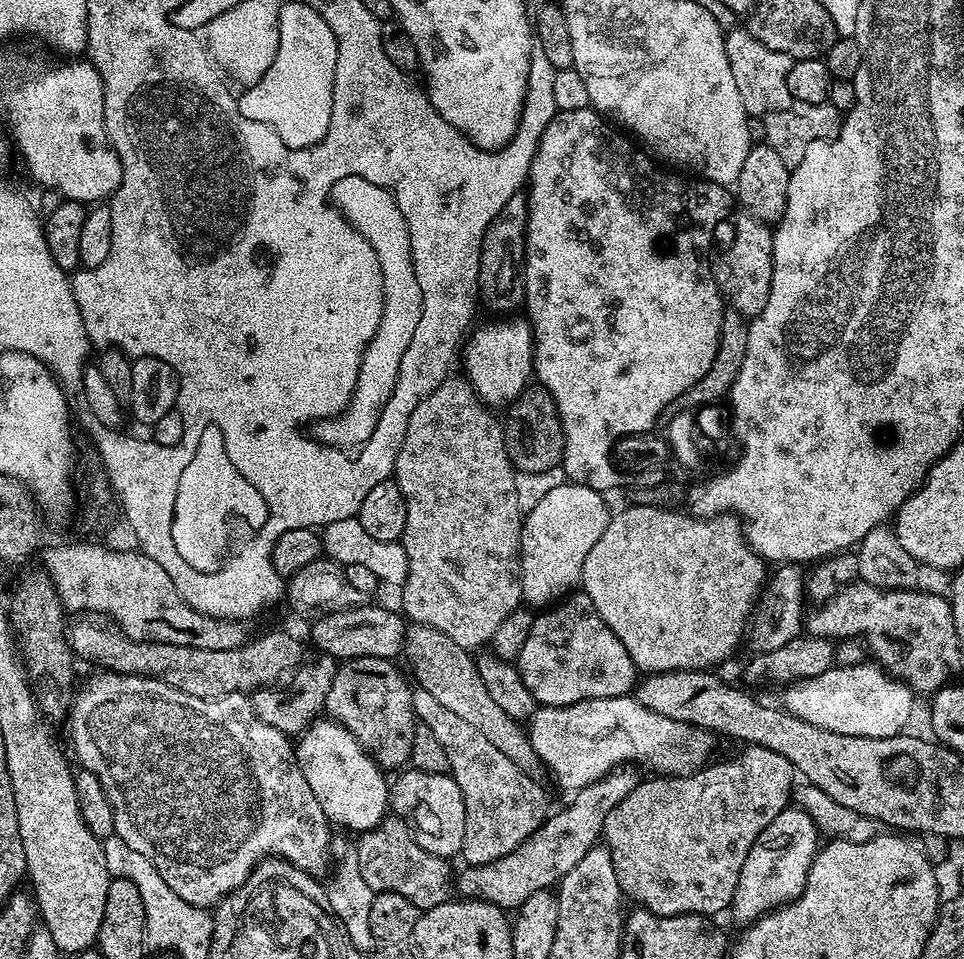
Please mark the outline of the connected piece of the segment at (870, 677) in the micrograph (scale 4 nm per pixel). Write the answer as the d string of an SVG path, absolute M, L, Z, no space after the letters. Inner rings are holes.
M872 662L853 668L827 668L814 678L797 680L787 685L783 692L783 711L800 718L802 722L810 722L810 726L818 726L834 734L866 738L898 736L907 729L904 727L912 716L912 689Z

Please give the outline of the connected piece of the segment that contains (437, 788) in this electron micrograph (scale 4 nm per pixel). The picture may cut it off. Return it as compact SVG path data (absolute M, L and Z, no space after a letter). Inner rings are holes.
M404 770L390 784L390 808L400 817L413 838L435 856L453 858L464 851L466 838L466 802L458 782L450 774L426 774L415 770ZM401 775L401 776L400 776Z

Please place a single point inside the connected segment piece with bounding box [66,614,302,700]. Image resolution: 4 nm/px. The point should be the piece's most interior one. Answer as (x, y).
(208, 674)

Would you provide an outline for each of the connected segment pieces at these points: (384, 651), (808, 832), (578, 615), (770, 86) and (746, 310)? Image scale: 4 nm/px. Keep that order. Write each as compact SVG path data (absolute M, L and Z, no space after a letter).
M363 604L327 613L324 620L326 622L313 628L312 640L317 651L332 656L337 661L352 660L354 657L382 657L392 660L403 651L406 622L398 612L396 614L382 606Z
M799 806L783 808L778 818L774 818L774 822L770 822L770 826L758 834L754 846L750 846L750 854L746 854L746 862L742 862L742 874L738 874L738 886L730 905L730 913L740 926L747 926L759 916L800 897L812 857L818 851L816 836L816 823Z
M583 590L573 591L567 598L541 611L533 619L530 634L526 634L520 657L514 663L522 682L526 684L526 690L534 694L537 705L545 708L562 708L594 698L627 696L638 680L636 663L632 661L630 654L626 654L626 646L622 646L614 630L610 630L610 626L602 622L598 610L594 610L594 602L590 602Z
M736 26L725 35L724 50L726 62L730 64L730 74L734 76L734 86L738 88L738 98L742 100L749 117L763 118L793 103L786 86L786 78L794 63L791 56L778 54L778 50L770 50L770 46L762 46L762 42L754 39L744 26Z
M740 214L736 220L736 233L732 236L732 245L725 250L720 261L715 261L712 270L716 288L726 301L727 307L745 318L759 314L762 306L766 306L766 298L770 294L772 233L773 229L765 221L758 220L755 216Z

